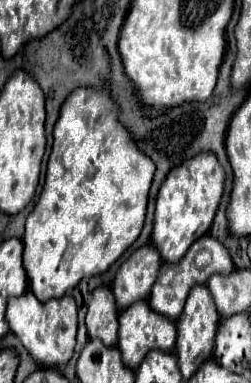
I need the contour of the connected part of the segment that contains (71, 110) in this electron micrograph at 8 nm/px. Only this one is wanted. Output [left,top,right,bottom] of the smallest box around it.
[24,89,154,303]

